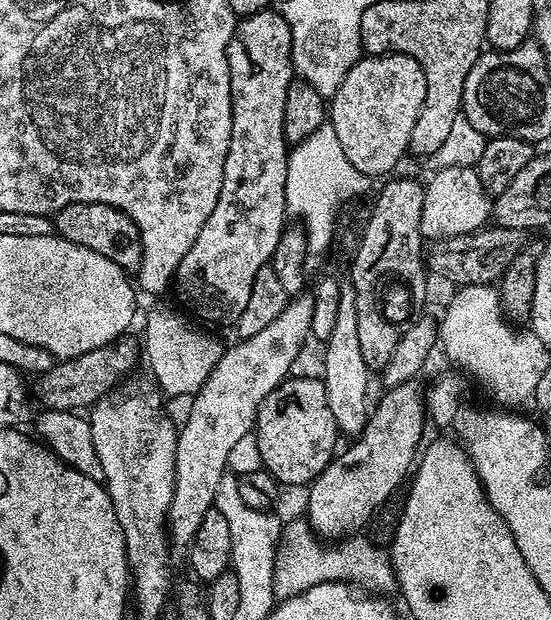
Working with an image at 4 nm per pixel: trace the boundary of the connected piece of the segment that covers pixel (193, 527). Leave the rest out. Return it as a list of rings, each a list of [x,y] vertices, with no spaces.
[[[301,293],[289,298],[288,304],[282,313],[262,333],[254,333],[254,337],[240,339],[233,347],[229,346],[220,356],[218,365],[206,377],[202,389],[191,396],[192,408],[184,419],[184,427],[179,428],[176,436],[176,484],[172,494],[172,504],[168,510],[168,537],[173,548],[191,547],[198,528],[202,526],[202,517],[206,517],[208,511],[213,510],[216,494],[218,493],[218,481],[229,470],[227,457],[230,449],[237,444],[237,440],[254,431],[256,414],[260,411],[262,401],[266,401],[268,394],[285,379],[289,378],[292,366],[300,355],[300,346],[312,334],[312,318],[314,317],[314,301],[312,295]]]

